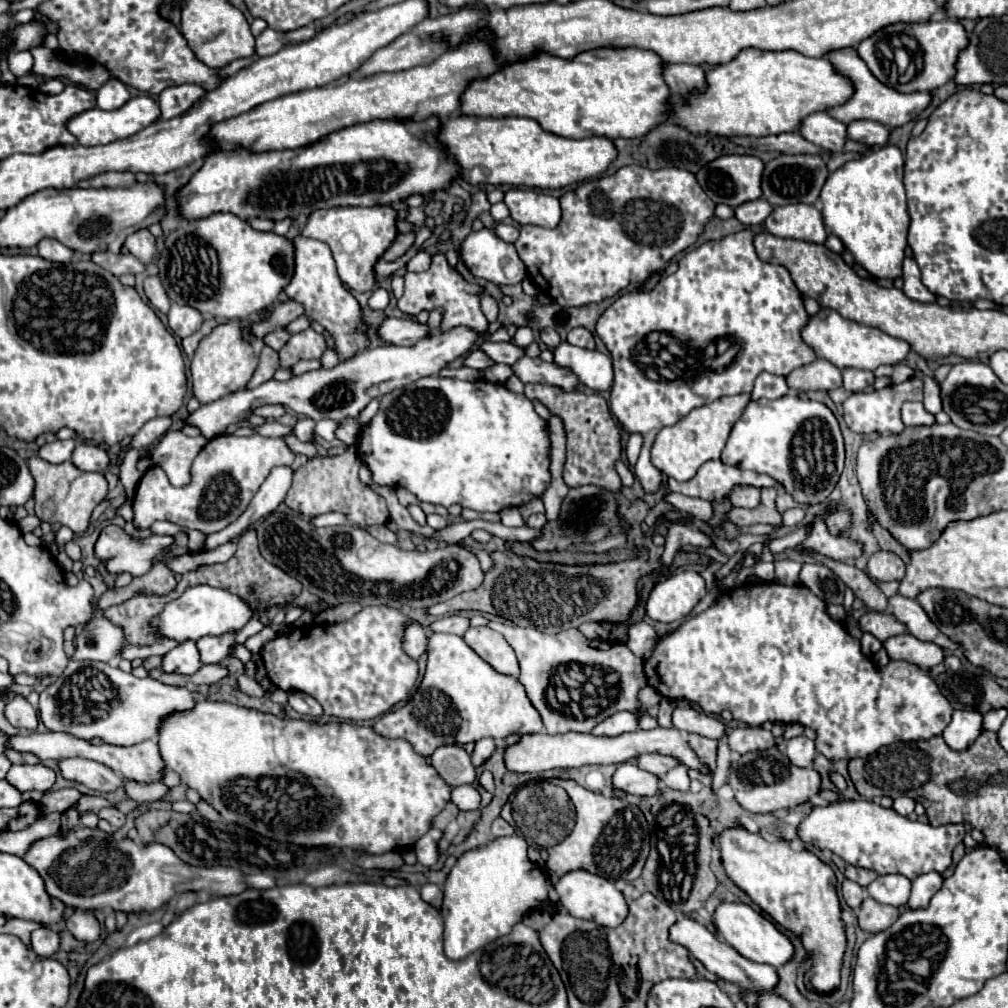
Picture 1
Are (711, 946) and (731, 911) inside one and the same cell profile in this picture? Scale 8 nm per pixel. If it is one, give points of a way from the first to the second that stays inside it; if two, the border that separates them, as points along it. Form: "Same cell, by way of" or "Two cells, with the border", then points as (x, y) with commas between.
Two cells, with the border (718, 935), (744, 958), (758, 964), (769, 964), (777, 969)

